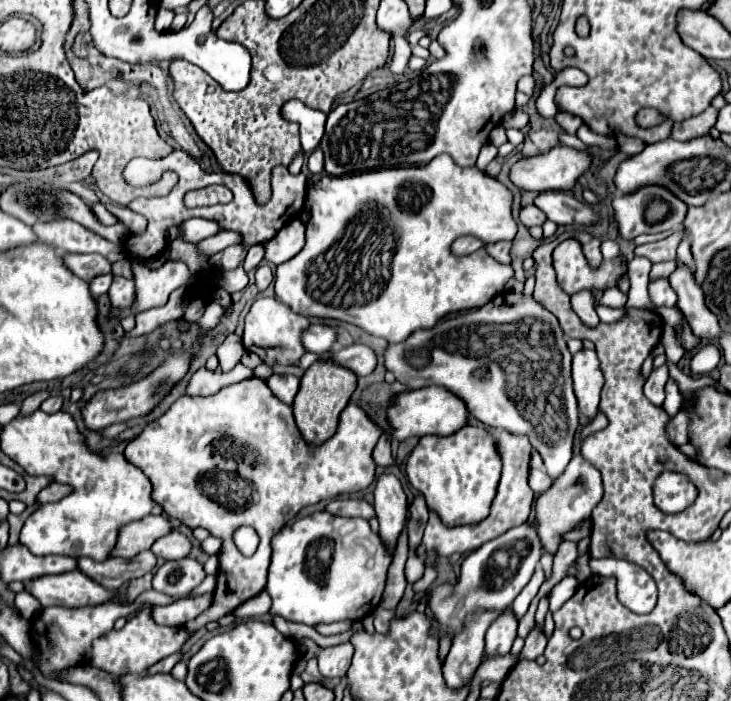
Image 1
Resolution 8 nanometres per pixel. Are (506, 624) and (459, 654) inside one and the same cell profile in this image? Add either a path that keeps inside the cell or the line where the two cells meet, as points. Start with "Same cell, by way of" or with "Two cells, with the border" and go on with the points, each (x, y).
Two cells, with the border (481, 662), (482, 654), (484, 653), (485, 648), (486, 632), (488, 631), (488, 628), (494, 623), (494, 620), (497, 620), (503, 614), (504, 610)

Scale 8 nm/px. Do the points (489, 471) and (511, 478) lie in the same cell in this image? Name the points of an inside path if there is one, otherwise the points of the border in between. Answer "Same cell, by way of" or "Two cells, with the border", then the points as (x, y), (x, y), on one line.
Two cells, with the border (473, 523), (483, 520), (489, 514), (489, 509), (500, 481), (502, 463), (496, 448), (495, 434)

